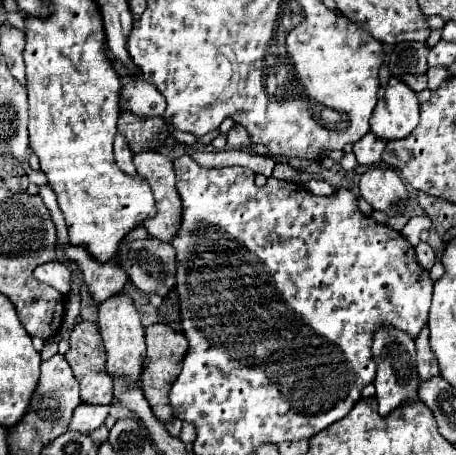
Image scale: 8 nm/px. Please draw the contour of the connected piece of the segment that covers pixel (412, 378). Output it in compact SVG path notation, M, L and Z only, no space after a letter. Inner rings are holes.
M377 327L373 333L373 359L377 363L377 375L373 385L377 387L377 401L379 401L379 415L385 417L389 415L391 409L399 407L405 401L415 401L417 399L417 385L419 385L419 375L417 375L417 363L415 363L415 341L405 335L405 331L397 331L397 327Z

